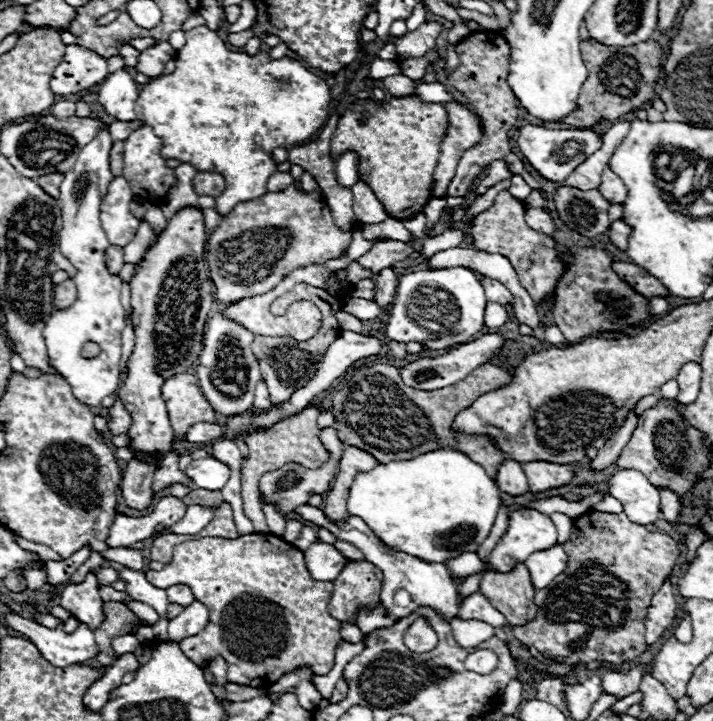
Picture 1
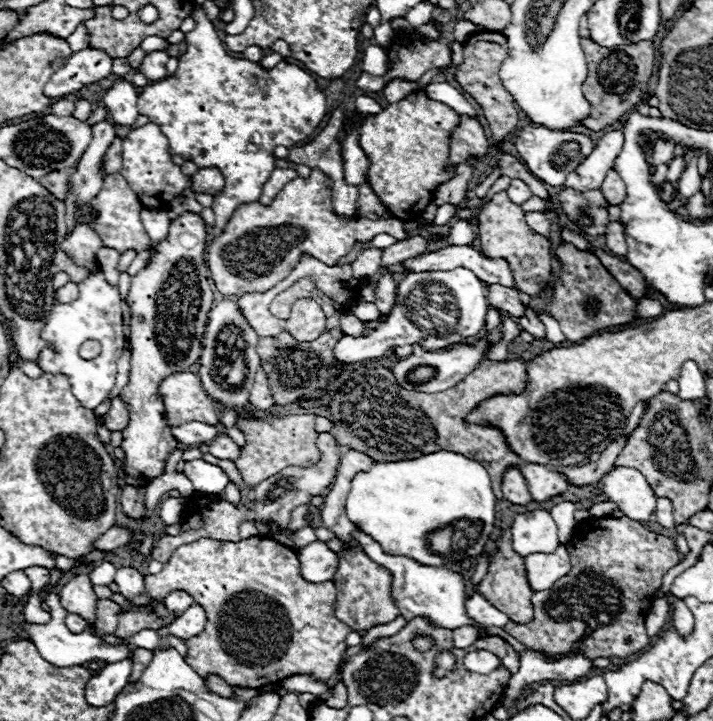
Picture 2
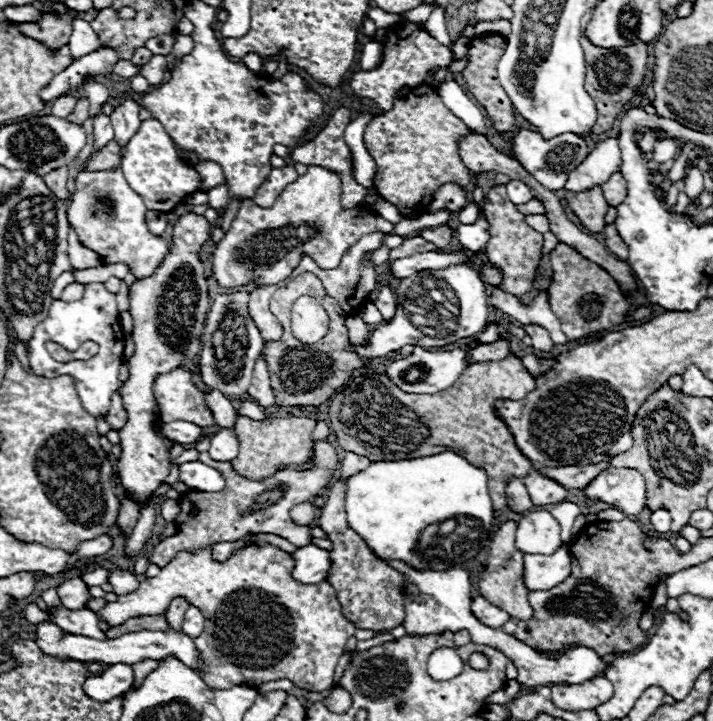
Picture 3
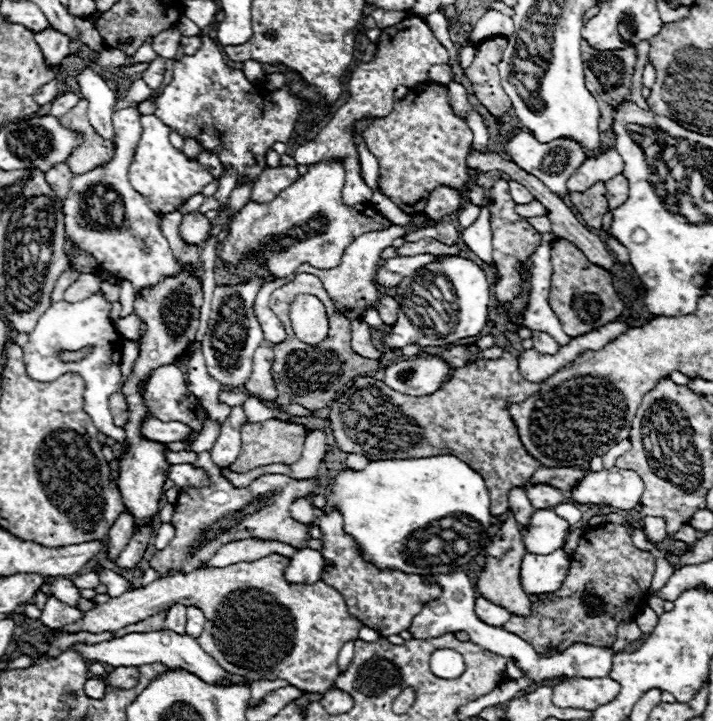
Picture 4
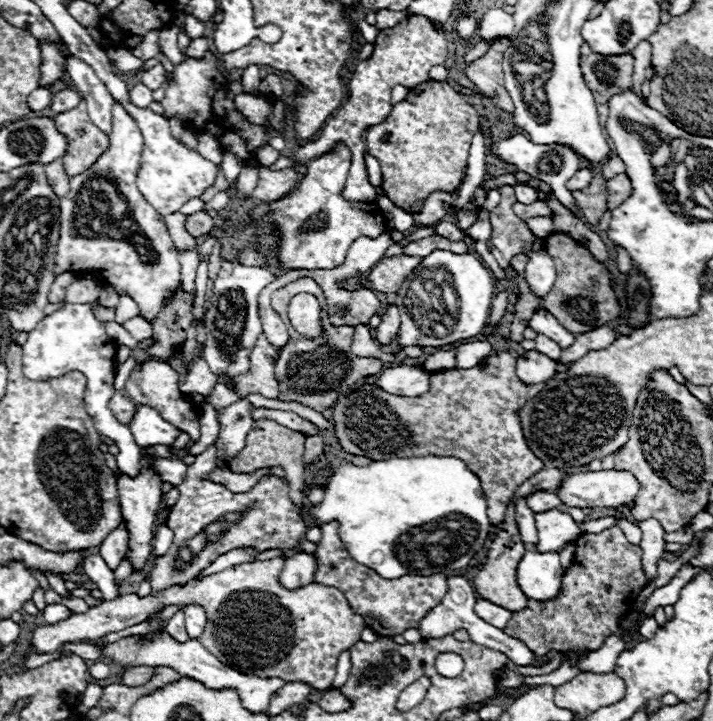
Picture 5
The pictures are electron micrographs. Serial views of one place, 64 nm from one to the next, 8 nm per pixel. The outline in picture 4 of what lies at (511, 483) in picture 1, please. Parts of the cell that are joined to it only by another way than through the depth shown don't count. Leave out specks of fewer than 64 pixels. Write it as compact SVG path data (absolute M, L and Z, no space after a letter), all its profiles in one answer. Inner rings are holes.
M518 486L518 488L512 488L510 494L508 494L508 500L510 500L510 510L514 512L516 520L520 524L526 524L530 514L534 512L528 496L526 496L526 488L524 486Z

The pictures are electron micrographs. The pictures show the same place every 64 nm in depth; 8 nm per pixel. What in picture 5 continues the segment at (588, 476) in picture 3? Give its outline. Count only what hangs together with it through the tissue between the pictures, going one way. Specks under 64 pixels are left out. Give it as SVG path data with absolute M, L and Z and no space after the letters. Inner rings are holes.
M542 468L538 474L534 474L532 478L528 478L514 494L514 498L518 496L528 496L534 490L558 490L562 486L562 478L566 478L568 474L564 470L558 468Z

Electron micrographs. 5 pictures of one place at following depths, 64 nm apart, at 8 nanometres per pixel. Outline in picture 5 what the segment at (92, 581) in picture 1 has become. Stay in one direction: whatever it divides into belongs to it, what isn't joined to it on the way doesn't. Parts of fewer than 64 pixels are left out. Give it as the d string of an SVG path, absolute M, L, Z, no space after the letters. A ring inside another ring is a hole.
M46 574L46 578L48 578L48 584L50 584L50 588L52 588L54 592L58 592L62 598L72 598L72 594L68 594L68 588L66 588L66 584L64 584L64 580L62 580L60 576L56 576L56 574Z

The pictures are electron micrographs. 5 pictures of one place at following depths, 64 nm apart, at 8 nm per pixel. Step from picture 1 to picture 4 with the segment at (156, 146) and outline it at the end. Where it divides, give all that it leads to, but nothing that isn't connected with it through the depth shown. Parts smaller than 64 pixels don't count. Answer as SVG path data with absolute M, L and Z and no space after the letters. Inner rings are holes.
M150 114L150 116L140 116L140 122L142 122L142 134L140 134L140 142L136 146L134 158L130 162L130 172L128 172L130 184L134 186L134 190L138 190L146 198L148 206L156 214L174 212L190 196L202 192L202 188L212 182L212 176L196 160L190 160L184 152L176 150L170 144L170 138L168 138L170 130L160 118Z

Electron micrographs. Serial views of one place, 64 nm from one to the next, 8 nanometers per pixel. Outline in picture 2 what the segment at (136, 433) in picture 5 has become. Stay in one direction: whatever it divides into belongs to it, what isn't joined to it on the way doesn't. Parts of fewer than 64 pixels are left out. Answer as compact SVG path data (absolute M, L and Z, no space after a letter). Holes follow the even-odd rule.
M188 422L182 426L172 426L172 434L176 440L192 446L192 444L208 444L218 436L218 428L202 422Z

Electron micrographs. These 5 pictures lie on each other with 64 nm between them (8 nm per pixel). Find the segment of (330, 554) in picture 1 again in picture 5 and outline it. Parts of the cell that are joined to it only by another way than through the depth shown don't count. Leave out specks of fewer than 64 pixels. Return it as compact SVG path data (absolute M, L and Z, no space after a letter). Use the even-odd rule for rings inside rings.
M296 552L294 556L286 558L284 562L284 570L280 572L280 582L282 586L286 586L288 590L306 586L314 582L314 574L316 574L316 558L314 554L306 554L306 552Z

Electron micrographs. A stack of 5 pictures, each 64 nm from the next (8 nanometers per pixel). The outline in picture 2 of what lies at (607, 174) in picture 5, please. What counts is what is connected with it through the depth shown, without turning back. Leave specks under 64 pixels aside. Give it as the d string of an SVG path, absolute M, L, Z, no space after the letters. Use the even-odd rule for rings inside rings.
M624 128L606 132L596 142L596 148L592 150L592 154L574 172L568 174L564 186L578 192L600 188L606 172L612 168L614 158L622 148L622 142L624 142Z

